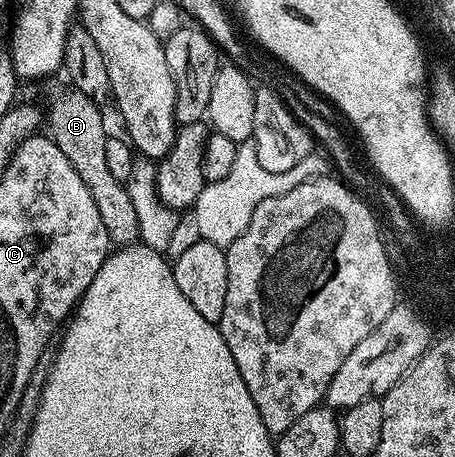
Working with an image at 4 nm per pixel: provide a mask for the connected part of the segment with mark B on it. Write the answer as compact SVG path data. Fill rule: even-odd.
M74 89L59 91L51 99L51 112L45 115L46 124L50 127L49 138L65 153L69 165L77 169L81 181L85 181L93 202L101 212L101 221L109 233L112 244L131 245L139 239L137 229L137 212L133 209L126 186L113 172L109 170L109 160L105 158L105 141L109 138L109 131L103 124L103 115L99 112L100 104L90 99L83 92Z

